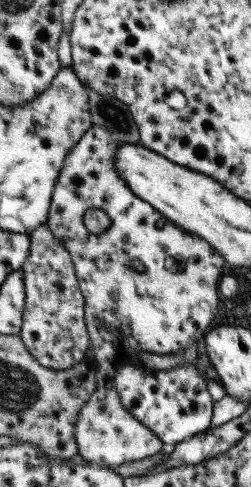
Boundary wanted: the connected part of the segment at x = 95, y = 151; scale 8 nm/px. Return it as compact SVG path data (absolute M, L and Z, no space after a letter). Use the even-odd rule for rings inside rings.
M91 125L81 135L63 158L62 167L53 184L46 221L47 228L55 238L61 240L61 244L71 256L77 285L84 299L83 319L90 339L90 357L95 357L97 365L93 374L96 387L76 414L73 440L77 455L87 463L105 468L119 467L129 461L139 461L167 448L120 403L114 387L114 376L117 370L125 366L121 356L124 354L128 356L137 351L167 355L195 345L204 337L205 329L213 319L219 303L217 283L226 272L225 258L221 257L217 250L213 250L207 241L175 226L146 201L131 193L127 183L112 167L113 152L119 144L121 141L111 137L99 125ZM87 208L101 209L109 217L111 224L101 234L91 234L85 229L82 217ZM133 261L141 263L144 271L133 270L131 266Z

